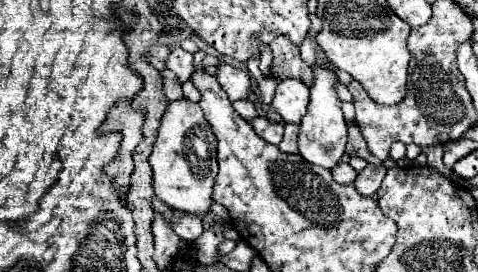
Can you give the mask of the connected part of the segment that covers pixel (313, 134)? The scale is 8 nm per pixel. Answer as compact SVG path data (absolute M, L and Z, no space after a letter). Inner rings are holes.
M312 64L312 72L314 72L314 82L310 86L308 112L300 122L300 136L298 136L300 150L298 152L310 164L316 164L322 168L334 168L344 156L344 148L348 140L348 124L342 114L342 100L338 98L338 92L336 92L336 86L340 82L336 72L322 64Z

